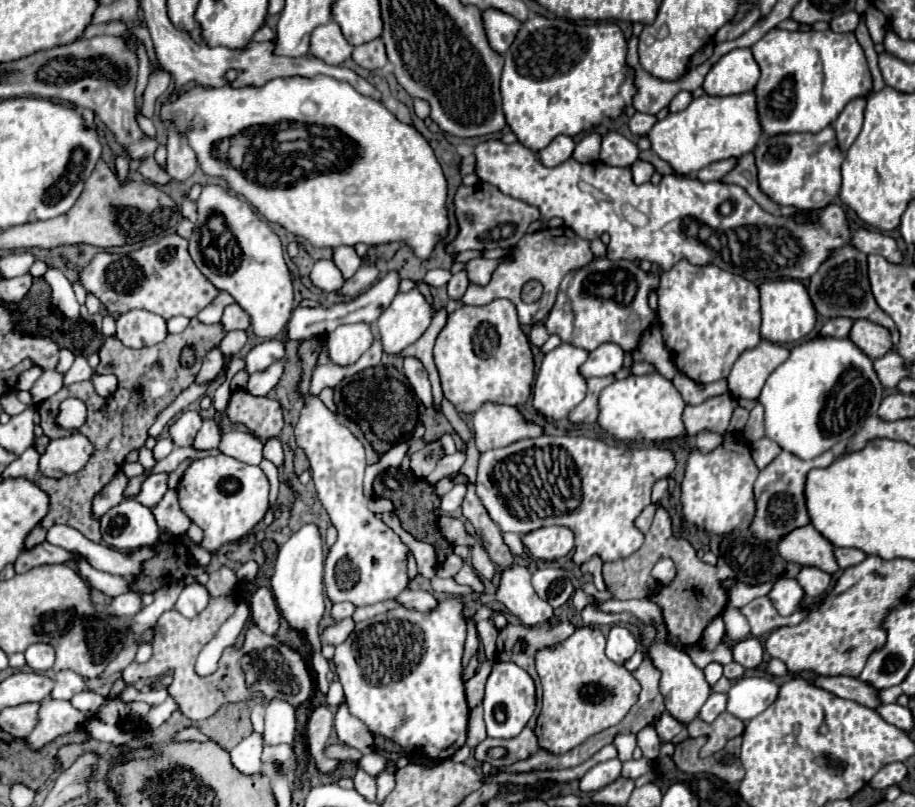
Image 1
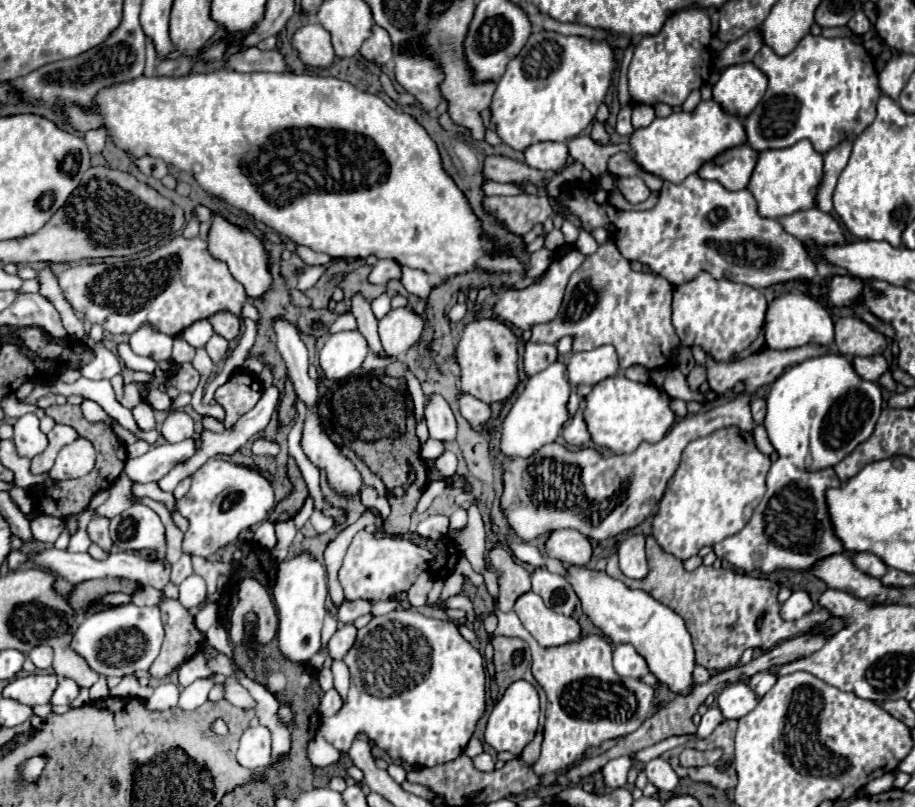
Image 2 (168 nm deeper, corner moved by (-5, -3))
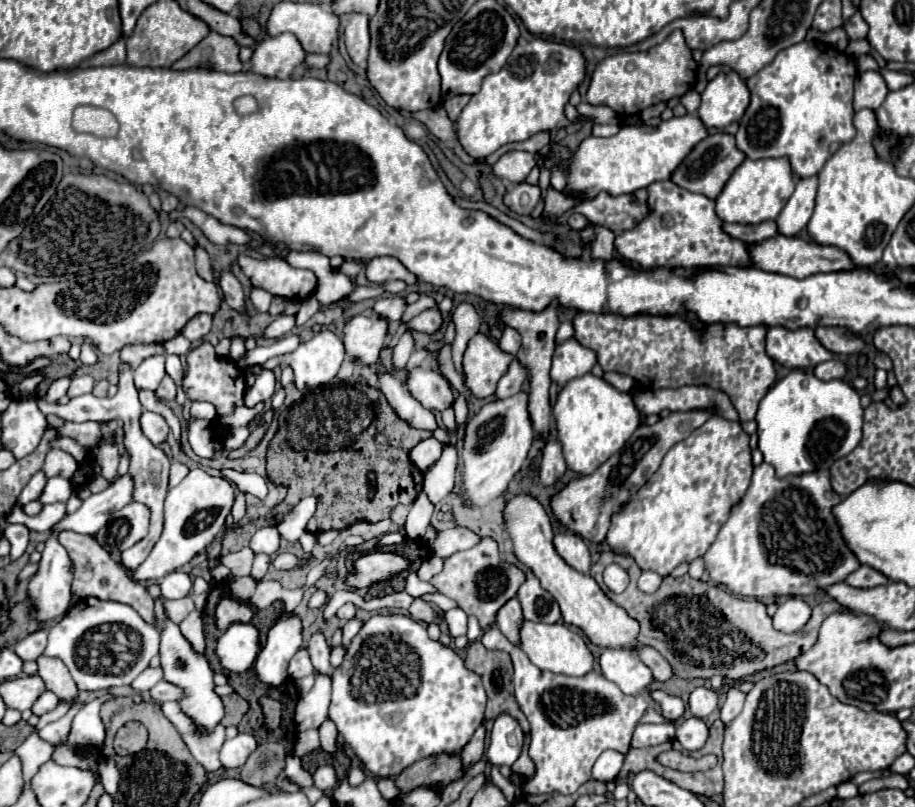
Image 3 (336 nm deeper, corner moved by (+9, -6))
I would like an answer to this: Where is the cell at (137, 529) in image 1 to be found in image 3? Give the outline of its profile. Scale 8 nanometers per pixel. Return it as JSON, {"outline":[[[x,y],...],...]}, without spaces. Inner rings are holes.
{"outline":[[[130,502],[114,512],[108,524],[96,534],[96,542],[110,554],[122,554],[148,534],[150,508],[140,502]]]}

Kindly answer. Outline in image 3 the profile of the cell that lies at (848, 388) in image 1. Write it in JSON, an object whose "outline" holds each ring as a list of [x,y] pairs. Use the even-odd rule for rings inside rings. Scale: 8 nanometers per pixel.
{"outline":[[[792,370],[780,382],[776,382],[768,394],[762,398],[758,414],[758,448],[764,454],[764,462],[774,464],[778,476],[804,474],[814,470],[826,470],[842,456],[850,454],[862,438],[862,406],[858,392],[842,380],[818,380],[810,372]]]}

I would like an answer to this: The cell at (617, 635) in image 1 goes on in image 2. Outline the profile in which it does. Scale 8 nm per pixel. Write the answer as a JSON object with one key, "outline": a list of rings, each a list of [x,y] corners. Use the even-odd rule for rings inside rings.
{"outline":[[[628,643],[614,647],[614,669],[618,675],[634,677],[634,679],[640,679],[648,673],[648,665],[644,657],[640,657],[636,649]]]}

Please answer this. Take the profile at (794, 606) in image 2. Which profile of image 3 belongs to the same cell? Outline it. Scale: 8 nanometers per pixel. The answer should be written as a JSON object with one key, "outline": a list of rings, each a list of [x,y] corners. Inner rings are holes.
{"outline":[[[788,598],[782,602],[774,614],[774,628],[786,634],[802,632],[806,622],[810,620],[812,608],[802,598]]]}

